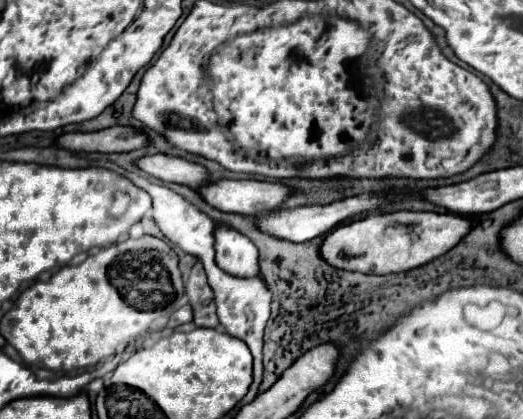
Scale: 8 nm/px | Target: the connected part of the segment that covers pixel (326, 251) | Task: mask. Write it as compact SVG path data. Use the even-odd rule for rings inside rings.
M391 212L369 214L345 226L337 226L321 244L321 256L335 268L363 274L397 274L423 266L451 250L467 232L475 218L437 212Z

